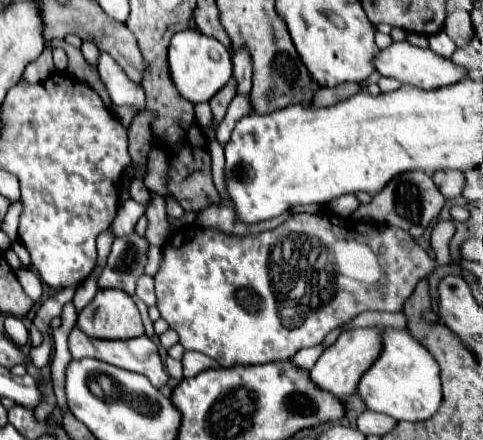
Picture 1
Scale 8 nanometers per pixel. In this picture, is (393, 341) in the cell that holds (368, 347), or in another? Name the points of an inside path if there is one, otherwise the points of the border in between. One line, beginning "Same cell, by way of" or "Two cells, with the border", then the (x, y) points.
Two cells, with the border (357, 392), (360, 378), (370, 369), (372, 364), (376, 363), (376, 360), (382, 353), (383, 336), (381, 327)

